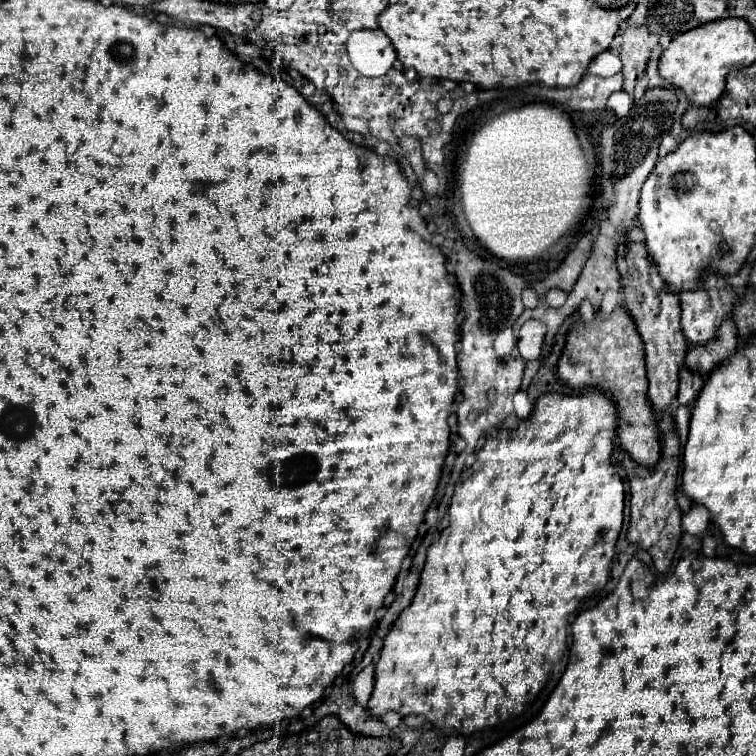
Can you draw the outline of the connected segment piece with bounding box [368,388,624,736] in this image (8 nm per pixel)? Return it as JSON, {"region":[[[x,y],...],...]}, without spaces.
{"region":[[[584,388],[576,396],[566,396],[558,392],[542,394],[532,414],[526,420],[520,420],[514,430],[498,428],[496,438],[486,436],[486,442],[476,452],[476,464],[462,472],[462,480],[454,488],[454,496],[448,508],[450,524],[440,532],[440,538],[432,542],[426,554],[426,564],[420,574],[420,584],[408,608],[400,612],[390,632],[384,638],[380,660],[374,674],[374,690],[368,700],[368,710],[372,716],[382,716],[386,710],[394,710],[400,716],[420,714],[430,720],[442,734],[472,734],[484,726],[494,726],[500,720],[506,720],[512,714],[520,714],[532,698],[544,688],[552,664],[560,660],[566,644],[566,626],[572,616],[578,614],[582,602],[590,598],[596,590],[604,588],[608,582],[608,566],[614,558],[614,546],[622,530],[622,512],[624,512],[624,486],[622,478],[616,474],[610,456],[616,448],[616,402],[612,396],[600,388]]]}

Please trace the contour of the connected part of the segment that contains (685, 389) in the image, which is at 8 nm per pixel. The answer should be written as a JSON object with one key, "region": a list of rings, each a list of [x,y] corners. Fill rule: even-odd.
{"region":[[[682,366],[680,368],[680,390],[678,390],[678,402],[682,404],[682,406],[692,406],[694,404],[694,400],[696,400],[696,392],[694,392],[694,388],[692,388],[692,372],[686,368],[686,366]]]}

